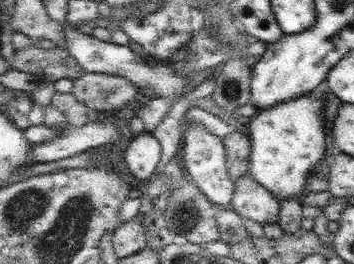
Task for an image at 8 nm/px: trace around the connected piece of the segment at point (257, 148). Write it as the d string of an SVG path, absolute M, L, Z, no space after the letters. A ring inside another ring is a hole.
M321 87L292 101L277 103L258 111L249 123L251 146L249 175L267 188L277 199L295 198L306 188L309 173L325 157L326 96L329 91Z

